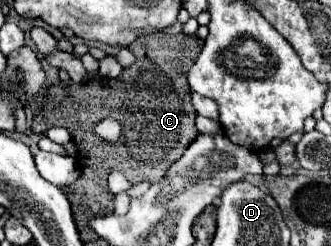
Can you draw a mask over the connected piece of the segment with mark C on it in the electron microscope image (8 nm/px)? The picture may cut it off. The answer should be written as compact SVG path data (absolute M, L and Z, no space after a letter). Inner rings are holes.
M155 31L151 35L141 35L135 43L129 45L129 49L135 55L135 63L127 69L123 69L123 73L117 79L107 79L107 81L93 81L93 83L81 83L75 85L71 83L69 87L57 83L53 87L49 87L47 91L47 101L41 107L41 111L37 113L37 117L31 123L31 131L37 135L43 135L49 127L65 127L73 141L77 143L79 149L79 165L81 165L81 175L77 179L75 185L67 187L67 193L73 195L87 195L93 197L95 201L101 203L105 213L113 211L113 201L111 199L103 199L103 181L107 179L109 171L119 169L121 173L125 173L125 177L129 179L129 183L141 183L141 181L149 181L149 183L157 183L169 169L169 165L179 159L183 155L183 151L191 145L191 141L197 137L197 127L195 127L195 109L191 105L191 89L187 83L187 71L189 67L195 63L197 55L201 53L203 41L193 37L193 35L165 35L161 31ZM103 117L115 117L121 125L123 125L123 135L117 143L105 143L103 139L99 139L91 127L101 121Z

